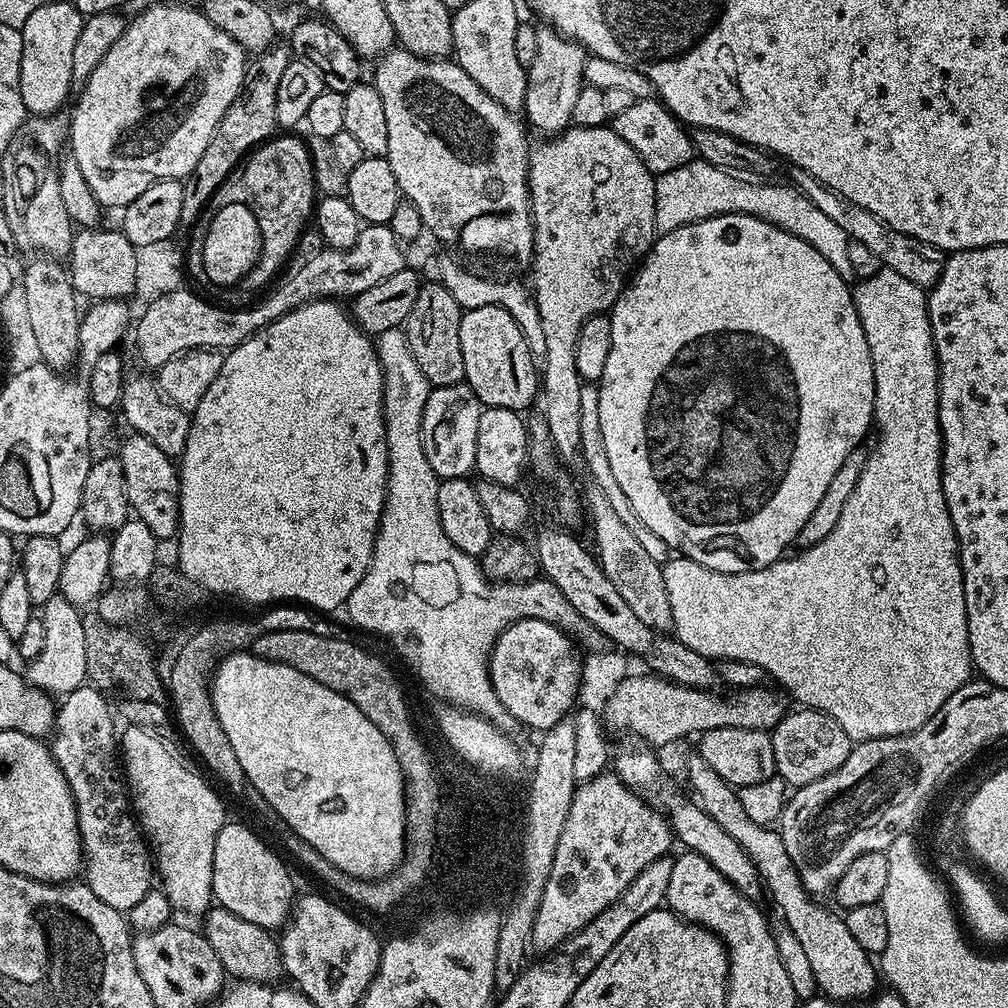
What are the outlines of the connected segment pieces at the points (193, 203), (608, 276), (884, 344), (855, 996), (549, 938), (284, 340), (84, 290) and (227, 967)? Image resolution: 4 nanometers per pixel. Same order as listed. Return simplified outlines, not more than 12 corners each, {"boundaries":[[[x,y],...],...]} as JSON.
{"boundaries":[[[277,42],[247,61],[244,85],[183,181],[181,225],[277,131]],[[611,126],[528,154],[538,392],[577,461],[578,330],[656,239],[656,176]],[[852,288],[880,433],[838,526],[663,565],[675,639],[854,742],[974,672],[925,289]],[[699,754],[690,796],[754,862],[817,989],[863,1002],[877,965],[804,889],[779,831],[750,822]],[[619,776],[572,796],[531,947],[623,894],[674,833]],[[332,298],[225,355],[178,458],[205,593],[347,605],[384,371]],[[84,228],[66,271],[89,301],[135,290],[136,248],[123,231]],[[219,906],[204,937],[237,981],[284,976],[277,937]]]}

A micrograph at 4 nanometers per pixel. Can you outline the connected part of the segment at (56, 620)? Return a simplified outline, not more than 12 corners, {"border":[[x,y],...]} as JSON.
{"border":[[58,594],[43,604],[42,650],[26,679],[63,698],[85,687],[82,612]]}

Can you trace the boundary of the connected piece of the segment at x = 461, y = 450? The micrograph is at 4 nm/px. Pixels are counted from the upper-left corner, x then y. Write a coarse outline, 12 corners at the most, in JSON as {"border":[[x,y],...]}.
{"border":[[466,382],[433,387],[422,450],[441,480],[473,475],[481,411]]}

